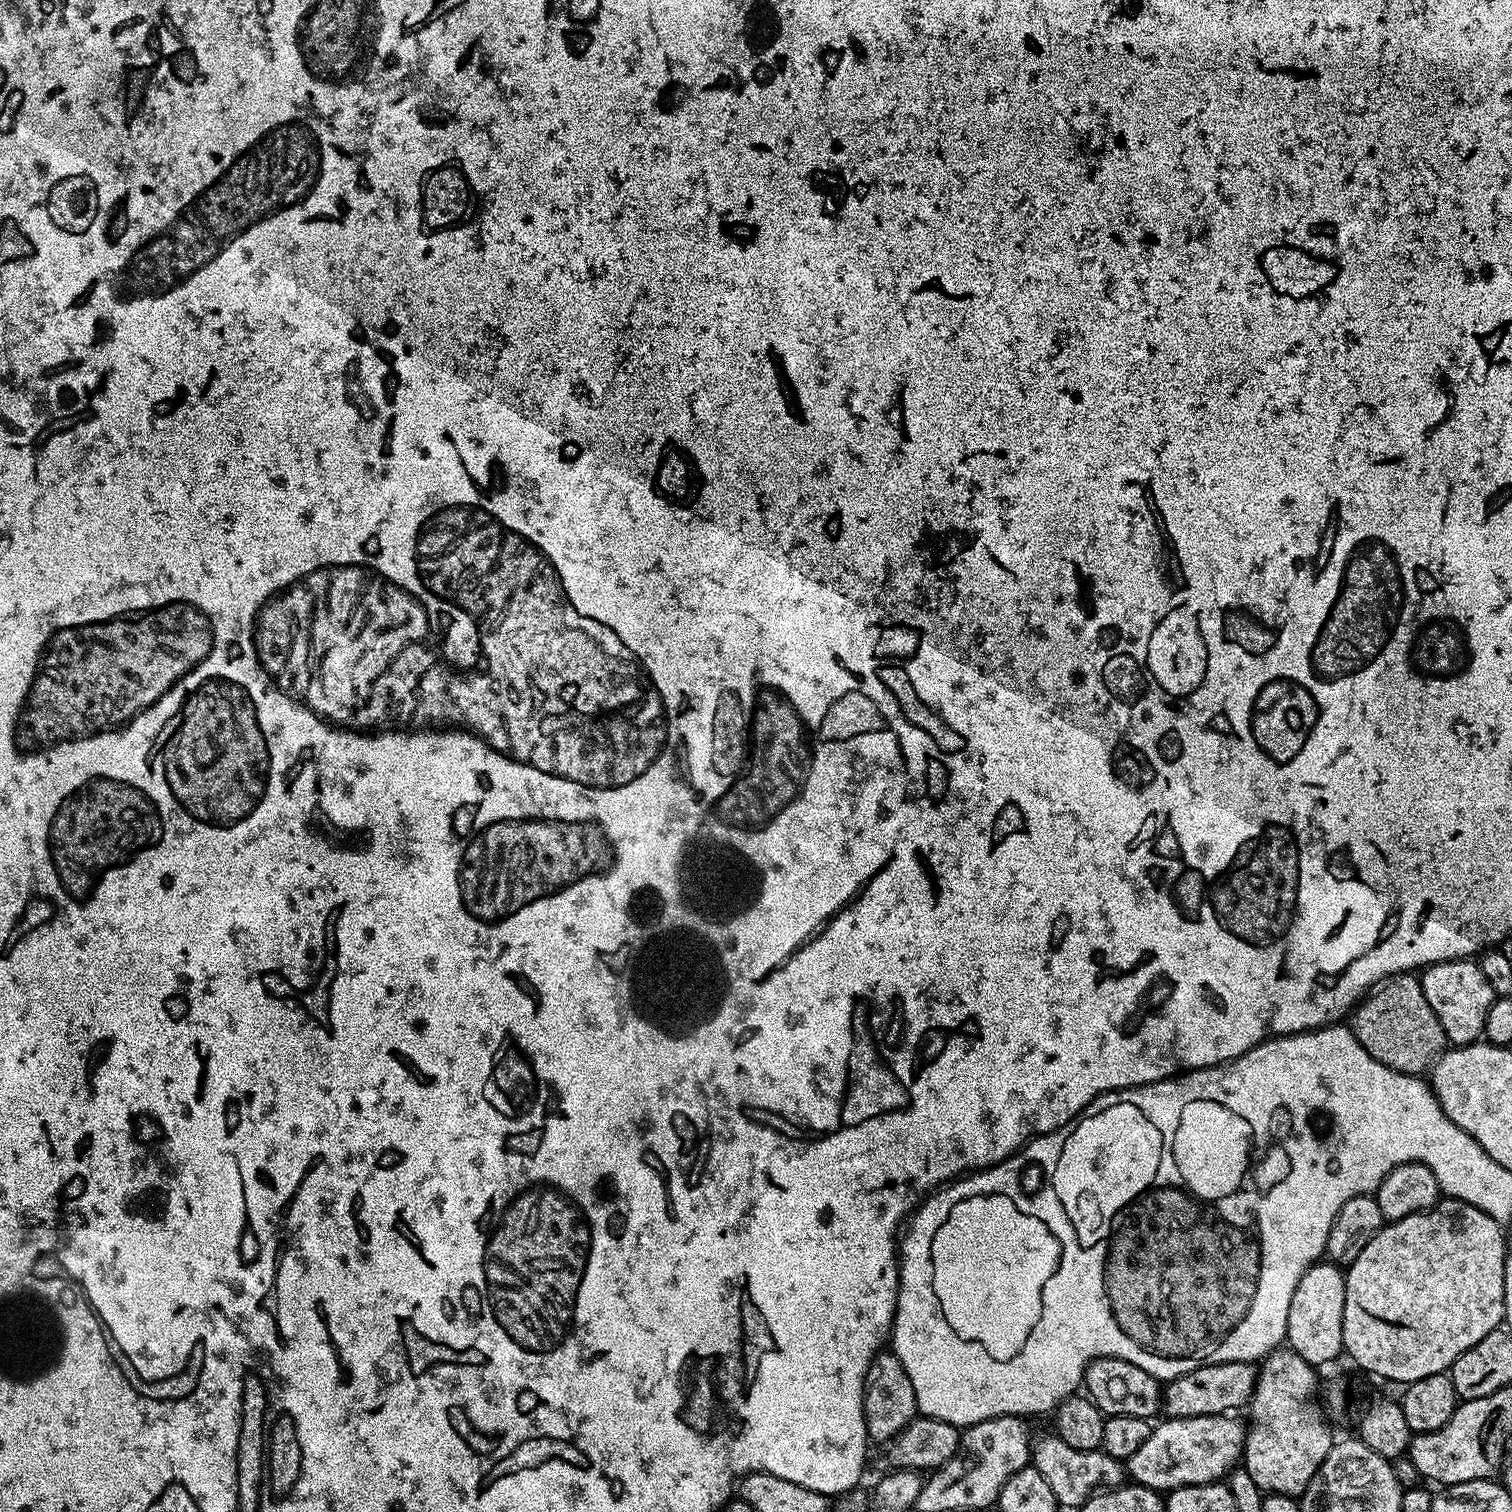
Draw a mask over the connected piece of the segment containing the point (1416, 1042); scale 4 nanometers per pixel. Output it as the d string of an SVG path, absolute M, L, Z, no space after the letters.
M1412 974L1389 976L1375 990L1369 991L1351 1013L1350 1027L1370 1058L1407 1076L1427 1073L1444 1055L1448 1044L1438 1014L1430 1010L1419 979Z

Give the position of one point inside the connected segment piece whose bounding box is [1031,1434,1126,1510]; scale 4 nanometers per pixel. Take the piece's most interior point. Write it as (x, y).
(1074, 1475)

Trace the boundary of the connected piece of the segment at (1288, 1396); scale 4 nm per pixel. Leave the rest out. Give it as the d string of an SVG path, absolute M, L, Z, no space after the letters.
M1287 1346L1268 1353L1259 1365L1256 1391L1253 1392L1250 1401L1252 1420L1256 1425L1247 1429L1242 1467L1248 1471L1250 1478L1254 1478L1254 1486L1258 1486L1261 1493L1299 1498L1306 1486L1310 1486L1310 1478L1318 1474L1318 1466L1322 1466L1326 1454L1330 1454L1334 1435L1332 1436L1331 1430L1328 1429L1323 1414L1316 1409L1315 1402L1311 1400L1311 1396L1316 1392L1316 1372L1313 1364L1303 1360Z

